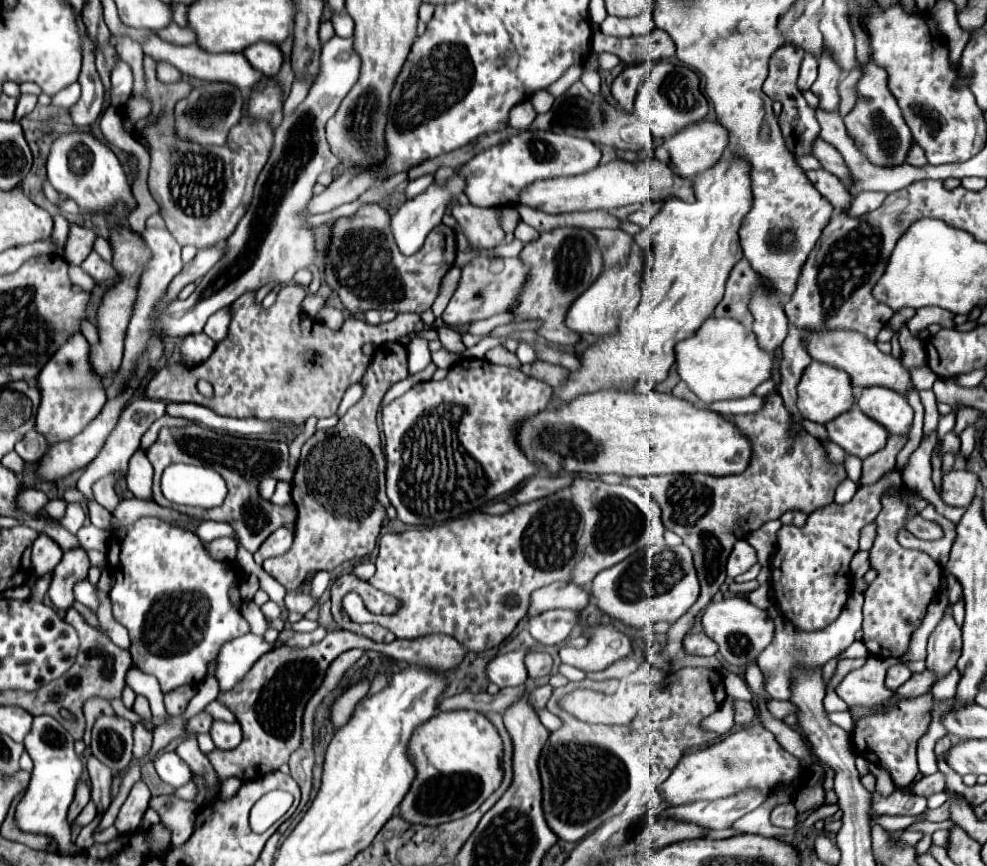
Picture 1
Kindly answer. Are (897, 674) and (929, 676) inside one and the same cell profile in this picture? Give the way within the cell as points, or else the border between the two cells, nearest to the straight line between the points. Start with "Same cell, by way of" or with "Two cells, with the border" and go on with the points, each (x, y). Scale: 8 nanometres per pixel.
Two cells, with the border (896, 690), (899, 689), (901, 685), (904, 685), (914, 674)

